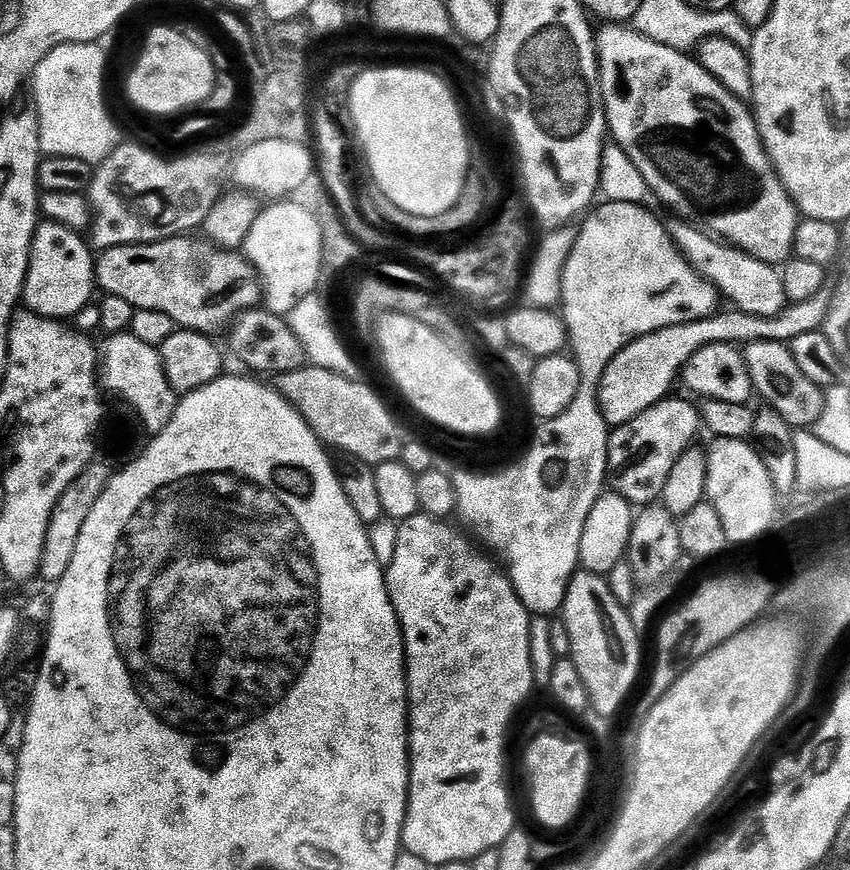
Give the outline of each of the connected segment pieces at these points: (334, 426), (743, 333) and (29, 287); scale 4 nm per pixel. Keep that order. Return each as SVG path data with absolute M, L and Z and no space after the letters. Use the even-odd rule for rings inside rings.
M315 366L285 372L279 380L279 392L291 407L300 411L300 417L311 426L321 444L332 450L337 448L337 453L353 456L373 466L400 458L400 428L391 410L384 405L383 398L370 385Z
M821 290L806 301L789 303L783 312L774 317L755 316L747 311L720 310L701 320L666 326L657 332L639 336L604 367L598 395L606 422L610 426L626 424L667 397L672 392L672 383L681 379L686 362L690 362L690 358L694 358L694 354L708 344L743 346L755 340L790 342L801 334L821 331L831 298L831 291Z
M44 220L37 223L24 279L23 307L39 316L68 322L91 302L92 291L97 288L96 260L89 241L58 222Z

